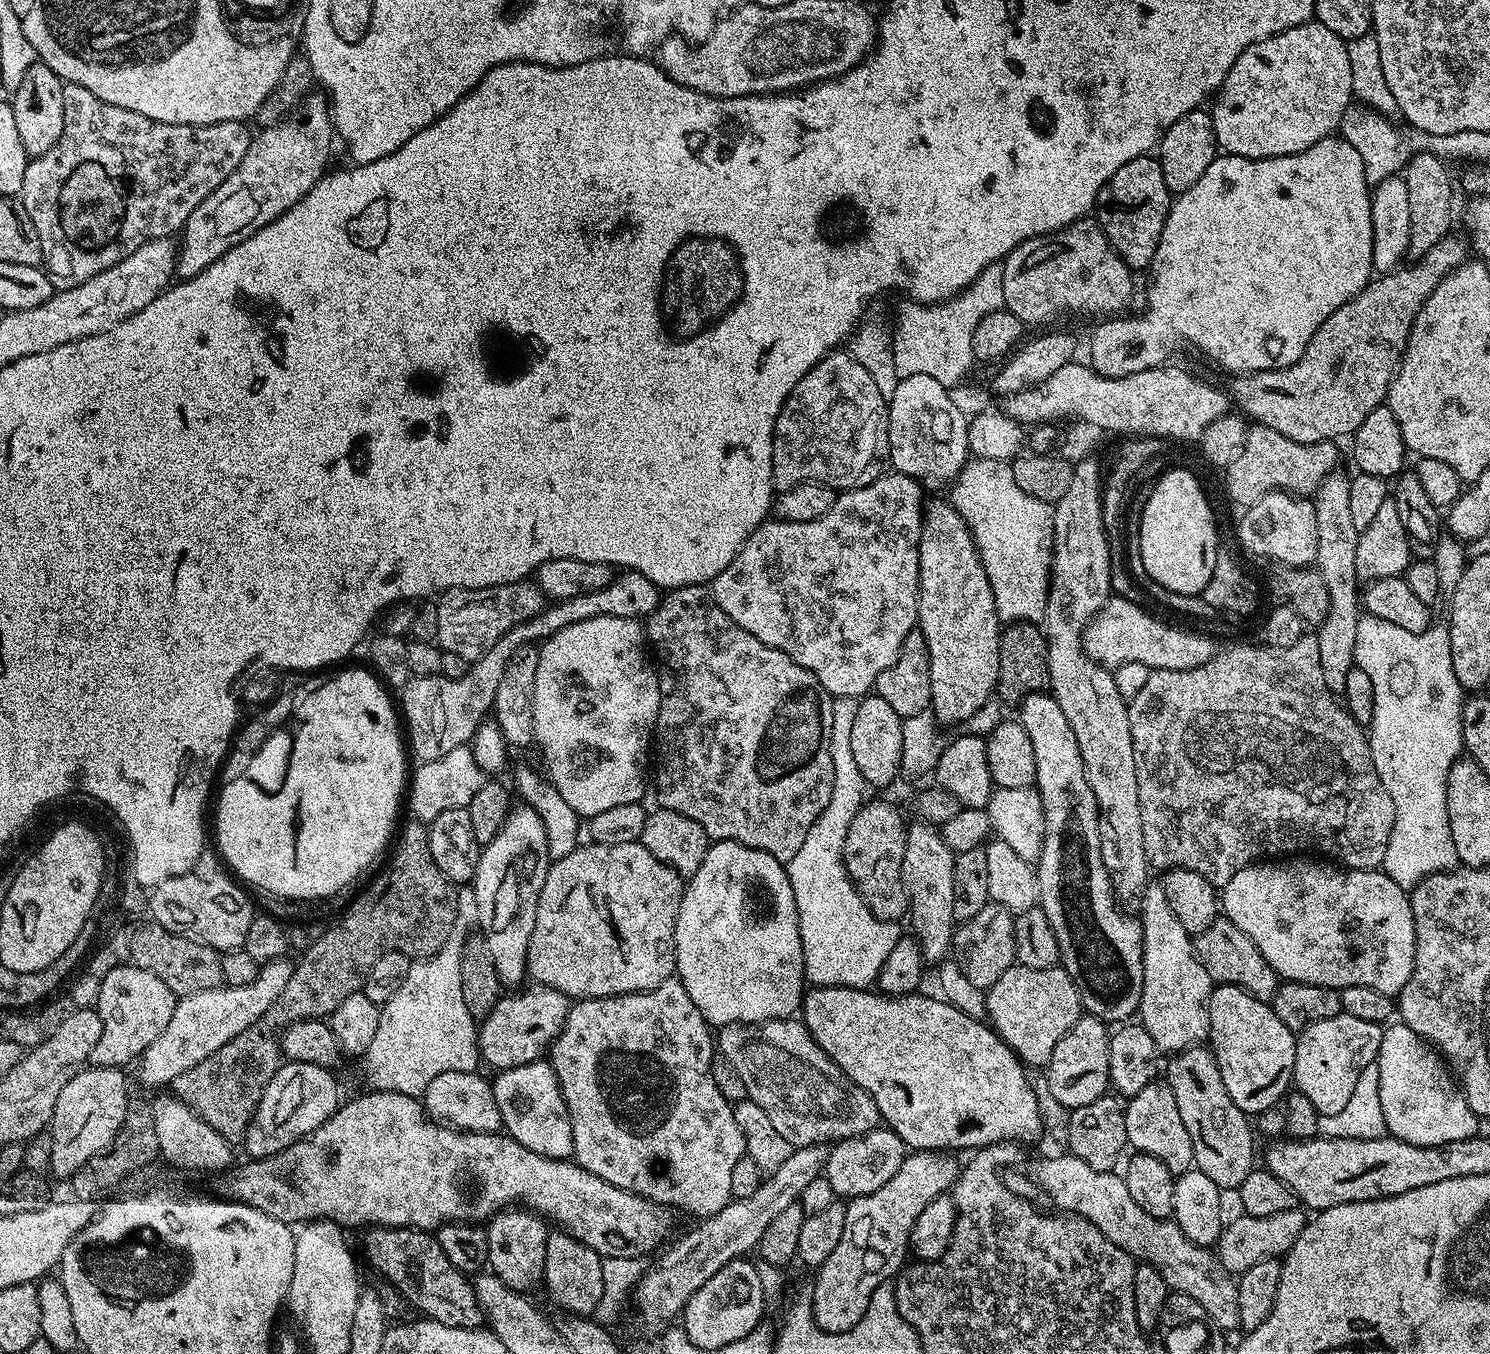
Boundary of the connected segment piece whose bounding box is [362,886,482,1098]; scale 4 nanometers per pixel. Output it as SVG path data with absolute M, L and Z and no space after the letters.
M461 887L456 894L456 921L450 938L436 955L413 962L406 982L382 1006L378 1034L374 1034L374 1042L370 1042L362 1057L364 1072L373 1089L420 1098L426 1086L446 1070L477 1071L482 1060L478 1024L462 998L460 956L470 935L468 927L479 922L475 891Z

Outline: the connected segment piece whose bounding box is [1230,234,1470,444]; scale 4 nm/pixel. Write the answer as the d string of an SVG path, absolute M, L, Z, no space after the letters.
M1456 235L1444 236L1418 262L1369 280L1354 299L1338 306L1314 330L1314 338L1310 338L1298 362L1285 368L1233 375L1231 403L1235 407L1237 404L1249 421L1286 434L1290 442L1313 444L1323 440L1336 442L1339 436L1351 437L1366 422L1366 414L1385 403L1418 310L1438 282L1469 259L1467 239Z

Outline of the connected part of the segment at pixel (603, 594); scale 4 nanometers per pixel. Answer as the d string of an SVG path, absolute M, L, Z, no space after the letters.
M624 570L613 575L610 586L602 590L590 590L590 594L578 594L568 600L549 603L538 614L534 614L534 618L518 622L514 630L494 642L489 652L471 661L468 672L461 677L412 676L404 683L403 688L399 689L398 704L402 709L406 736L410 741L411 751L412 748L416 751L417 761L437 760L442 758L442 754L450 754L450 750L463 748L471 741L476 728L492 711L494 694L498 694L498 682L502 682L506 662L510 662L510 658L520 648L533 642L548 640L558 634L558 630L566 630L566 626L574 626L574 622L586 622L590 618L647 618L658 607L661 599L661 589L657 588L654 582L650 582L646 574Z

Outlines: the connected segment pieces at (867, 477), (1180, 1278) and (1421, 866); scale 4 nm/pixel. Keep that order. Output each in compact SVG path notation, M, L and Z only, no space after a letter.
M837 350L823 356L794 386L776 419L772 435L772 482L777 489L790 488L773 501L773 515L790 522L820 518L833 504L835 490L861 488L878 479L888 459L888 402L878 394L874 378L852 357L851 351Z
M1063 1155L1034 1161L1028 1176L1024 1172L1012 1172L1016 1170L1005 1171L1002 1176L1004 1184L1014 1194L1025 1198L1036 1198L1041 1192L1056 1207L1053 1209L1080 1216L1098 1226L1098 1230L1106 1234L1114 1246L1126 1250L1137 1261L1154 1266L1154 1270L1166 1278L1171 1291L1190 1294L1190 1298L1202 1306L1205 1317L1220 1327L1217 1329L1240 1328L1238 1286L1233 1273L1223 1268L1215 1251L1190 1242L1175 1219L1159 1220L1146 1214L1146 1210L1134 1202L1130 1190L1126 1190L1123 1175L1115 1171L1094 1170L1094 1166L1086 1166L1082 1158Z
M1367 614L1361 615L1357 622L1355 667L1366 670L1374 686L1374 718L1370 725L1372 757L1382 786L1386 786L1390 798L1394 798L1396 811L1382 870L1397 886L1411 890L1426 877L1447 872L1458 864L1446 810L1446 786L1450 766L1461 755L1464 746L1460 711L1464 709L1466 692L1458 678L1454 678L1450 638L1422 641L1415 632L1402 630L1402 626L1394 622L1382 622L1382 618Z

